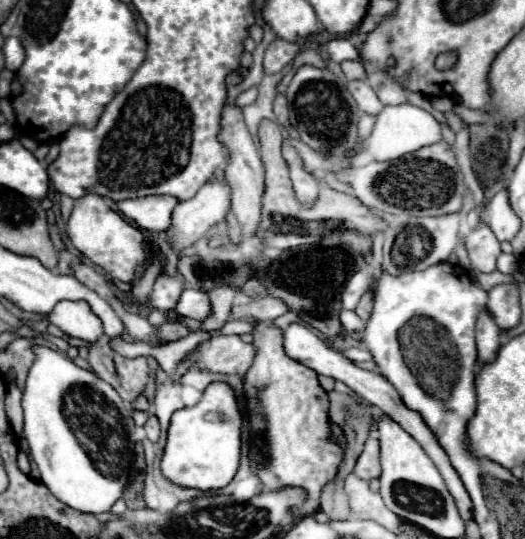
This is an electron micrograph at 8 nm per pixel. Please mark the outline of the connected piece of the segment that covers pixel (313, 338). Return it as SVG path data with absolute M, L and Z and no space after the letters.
M291 323L291 325L287 327L287 331L285 331L285 351L287 351L287 355L293 357L295 361L299 361L299 363L315 369L319 375L327 375L327 377L333 377L333 379L343 381L343 383L345 383L347 387L351 387L359 397L363 397L363 399L365 399L367 403L371 403L371 405L377 405L385 415L393 417L405 431L409 431L409 433L415 437L415 441L425 449L425 453L433 459L433 463L437 465L439 473L441 473L443 479L445 479L445 485L447 485L449 493L451 493L453 499L455 499L457 511L459 511L459 515L463 517L463 521L473 519L473 503L471 503L471 497L469 497L469 493L465 491L465 487L463 487L457 471L455 471L453 465L449 463L449 457L445 455L443 447L437 443L437 437L433 435L433 431L429 431L429 427L425 425L425 421L421 419L421 415L419 415L417 411L405 407L405 403L401 401L401 395L397 393L397 389L395 389L383 375L371 373L371 371L365 371L365 369L359 369L359 367L357 367L355 363L351 363L343 353L327 347L327 345L325 345L309 327L305 327L303 323Z

